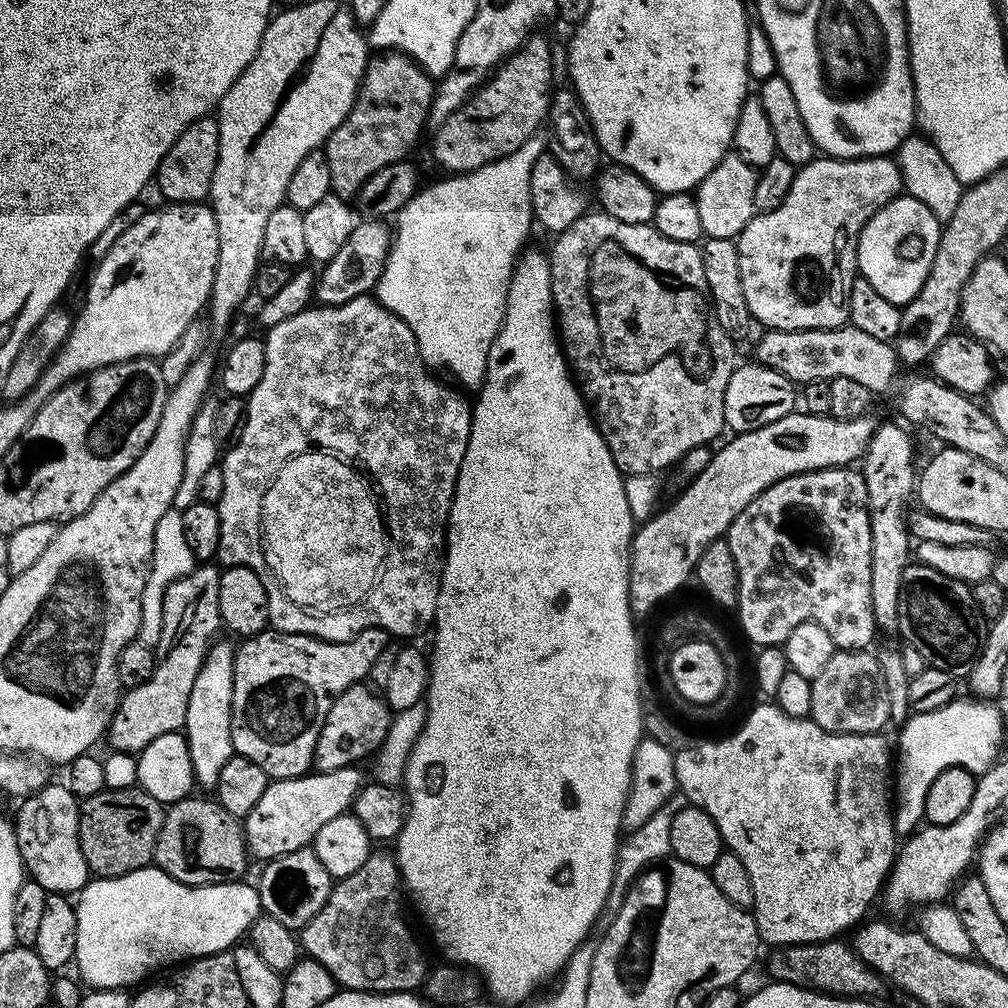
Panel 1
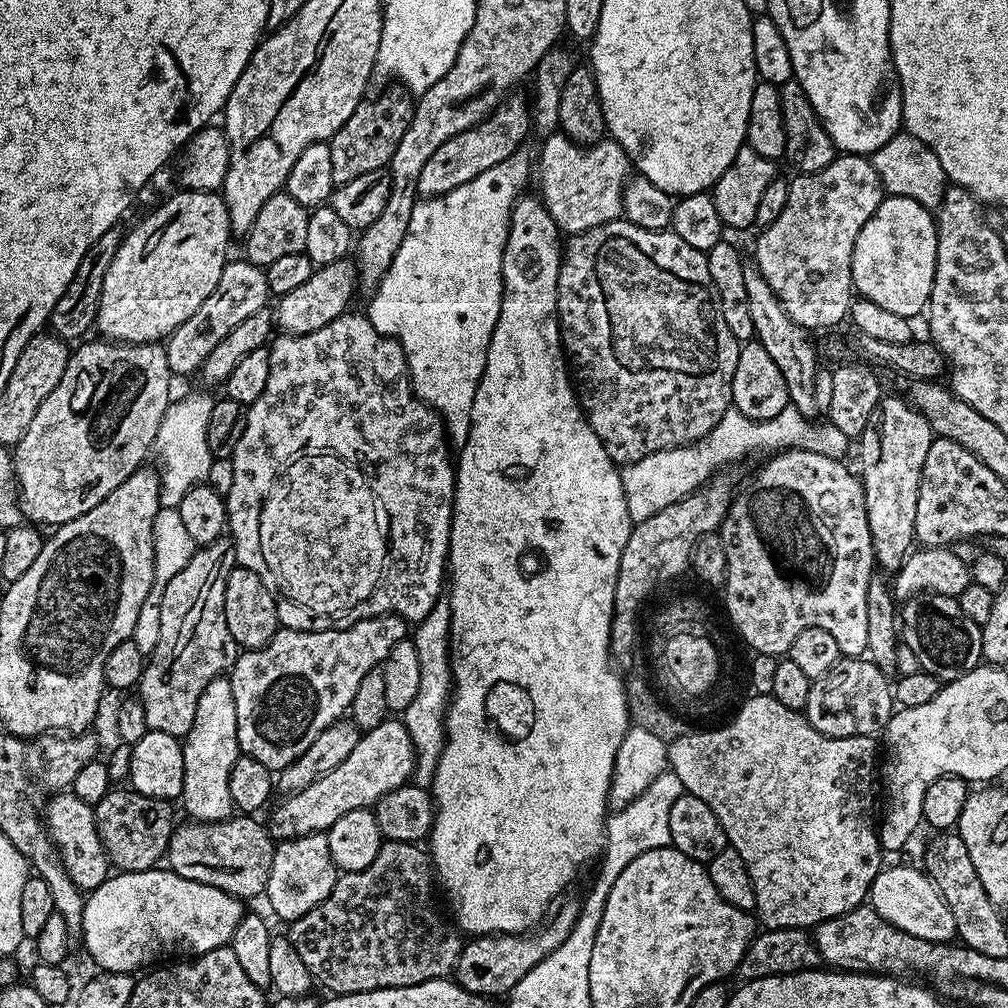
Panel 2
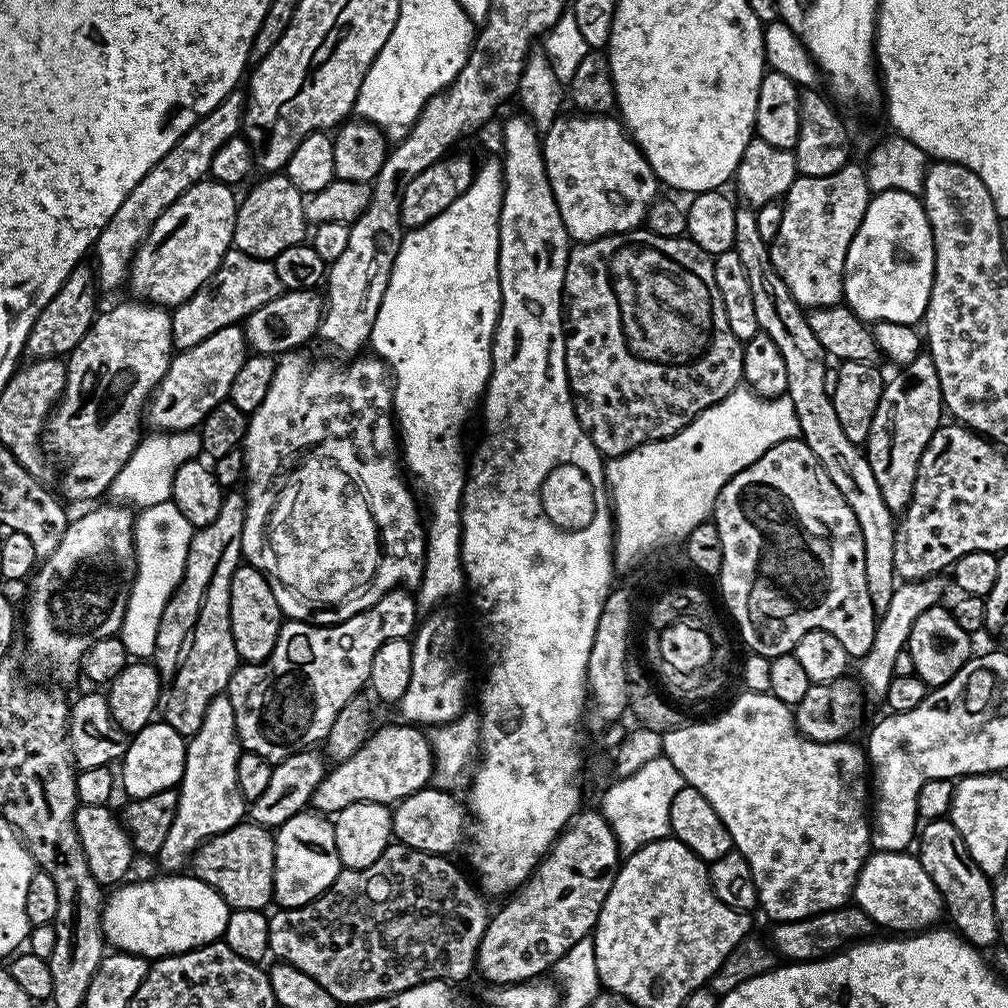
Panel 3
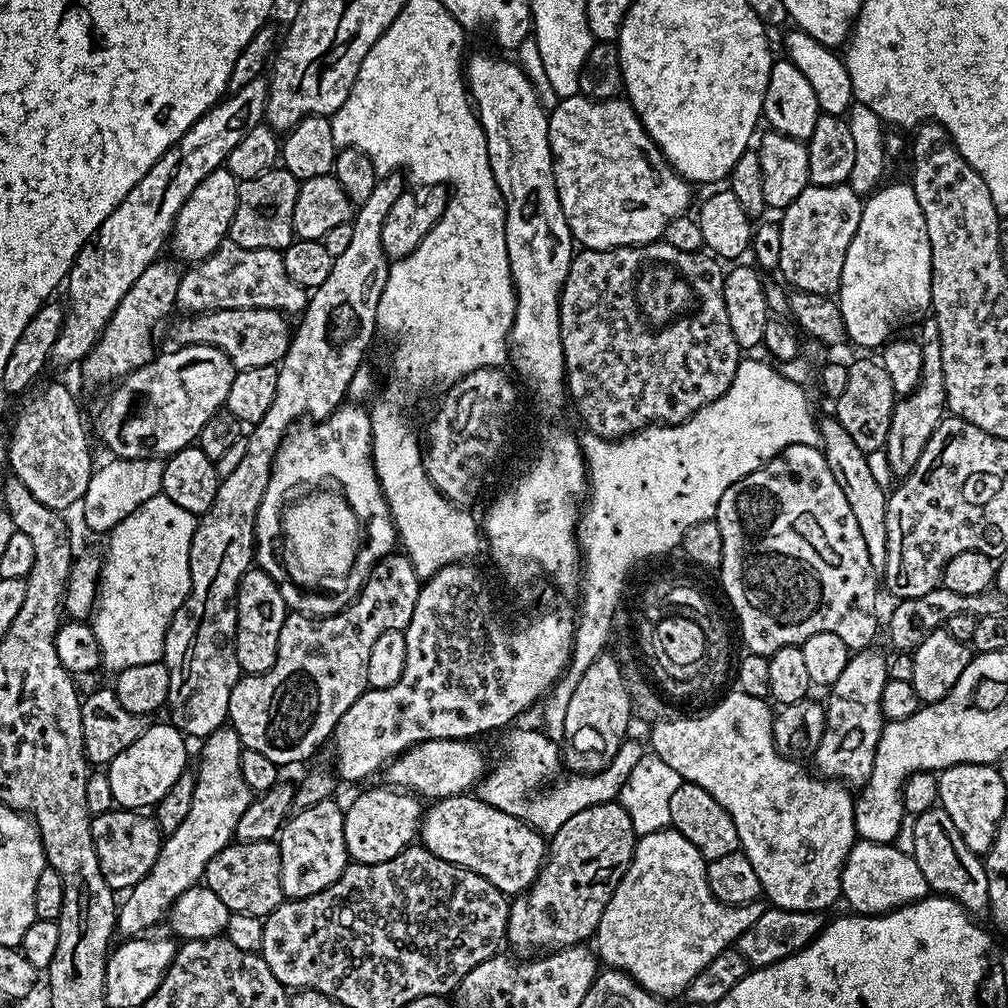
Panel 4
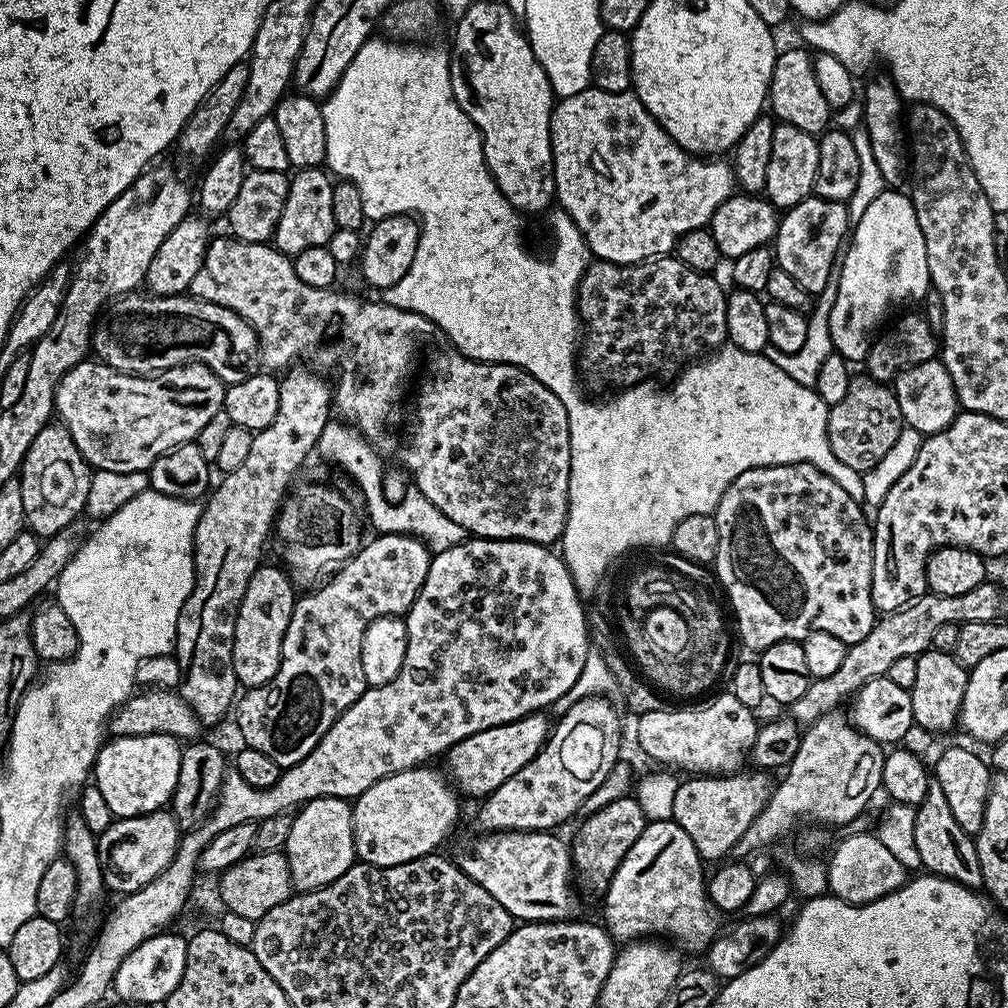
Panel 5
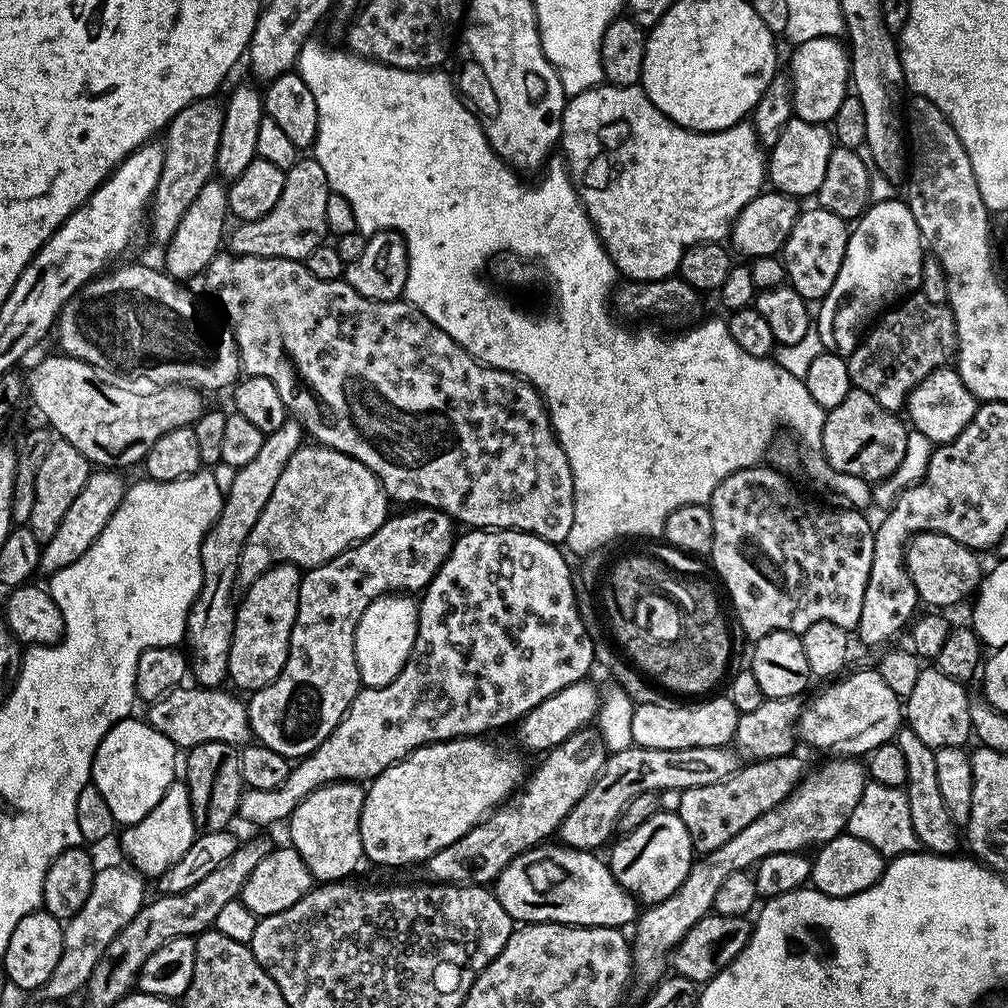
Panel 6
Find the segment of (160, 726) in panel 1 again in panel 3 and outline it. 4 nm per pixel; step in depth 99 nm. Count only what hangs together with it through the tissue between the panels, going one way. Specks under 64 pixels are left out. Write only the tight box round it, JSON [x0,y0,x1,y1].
[154,491,243,738]

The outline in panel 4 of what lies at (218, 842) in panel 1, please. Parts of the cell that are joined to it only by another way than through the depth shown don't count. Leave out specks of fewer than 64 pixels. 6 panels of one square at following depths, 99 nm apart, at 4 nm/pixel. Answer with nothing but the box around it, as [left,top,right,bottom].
[203,840,286,918]

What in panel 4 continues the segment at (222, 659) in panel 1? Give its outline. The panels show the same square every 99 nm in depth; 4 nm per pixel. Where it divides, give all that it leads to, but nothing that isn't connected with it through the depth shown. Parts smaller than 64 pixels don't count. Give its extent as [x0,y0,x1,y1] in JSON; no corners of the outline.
[116,726,254,937]

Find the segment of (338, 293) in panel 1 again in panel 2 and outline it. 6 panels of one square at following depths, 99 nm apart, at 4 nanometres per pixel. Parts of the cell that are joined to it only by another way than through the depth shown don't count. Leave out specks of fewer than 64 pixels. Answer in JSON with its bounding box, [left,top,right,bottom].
[275,259,357,336]

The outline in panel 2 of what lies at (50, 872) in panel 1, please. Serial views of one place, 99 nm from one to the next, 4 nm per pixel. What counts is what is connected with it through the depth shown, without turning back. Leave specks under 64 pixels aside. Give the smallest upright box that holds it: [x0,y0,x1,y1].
[42,790,110,892]

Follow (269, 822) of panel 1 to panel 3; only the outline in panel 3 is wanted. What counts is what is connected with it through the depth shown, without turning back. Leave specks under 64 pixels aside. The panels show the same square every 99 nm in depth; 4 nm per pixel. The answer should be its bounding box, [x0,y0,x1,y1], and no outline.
[310,722,432,814]

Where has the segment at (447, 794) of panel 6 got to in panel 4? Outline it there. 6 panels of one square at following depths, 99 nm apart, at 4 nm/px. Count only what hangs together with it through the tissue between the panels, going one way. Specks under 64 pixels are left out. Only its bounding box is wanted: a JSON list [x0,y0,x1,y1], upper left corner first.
[344,786,422,864]

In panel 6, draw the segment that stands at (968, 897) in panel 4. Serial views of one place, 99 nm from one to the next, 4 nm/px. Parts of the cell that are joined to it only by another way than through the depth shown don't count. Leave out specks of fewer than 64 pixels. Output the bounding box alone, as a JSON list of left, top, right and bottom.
[895,727,962,856]

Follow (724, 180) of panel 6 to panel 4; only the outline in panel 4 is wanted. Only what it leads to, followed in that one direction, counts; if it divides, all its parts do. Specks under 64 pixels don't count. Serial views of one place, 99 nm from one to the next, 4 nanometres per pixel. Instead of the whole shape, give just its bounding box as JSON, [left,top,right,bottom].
[548,96,693,250]

